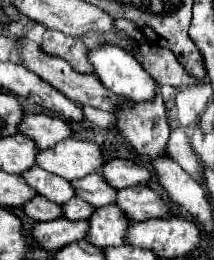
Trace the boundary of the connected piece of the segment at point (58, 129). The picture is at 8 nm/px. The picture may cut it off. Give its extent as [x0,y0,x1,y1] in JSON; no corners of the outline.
[18,113,70,149]

